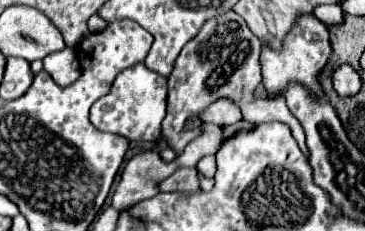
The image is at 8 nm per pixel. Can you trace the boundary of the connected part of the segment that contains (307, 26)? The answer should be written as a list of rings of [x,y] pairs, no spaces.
[[[302,17],[292,31],[288,33],[288,37],[284,39],[284,45],[280,51],[272,51],[262,47],[262,55],[260,55],[260,65],[262,65],[262,77],[264,77],[264,87],[268,95],[282,95],[290,83],[300,83],[306,89],[310,89],[314,95],[318,97],[326,97],[324,91],[320,89],[318,83],[318,73],[324,69],[324,65],[328,63],[332,55],[332,45],[330,45],[330,33],[328,27],[324,23],[320,23],[316,17]]]

